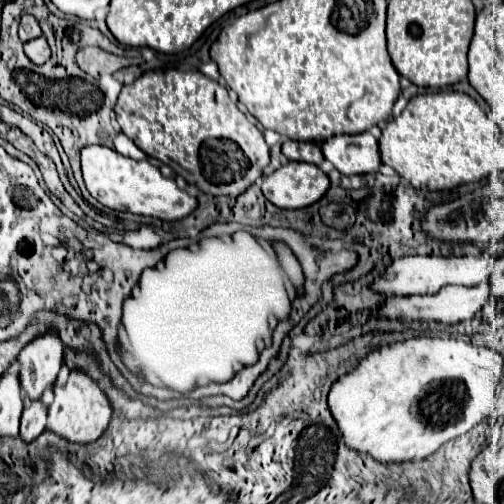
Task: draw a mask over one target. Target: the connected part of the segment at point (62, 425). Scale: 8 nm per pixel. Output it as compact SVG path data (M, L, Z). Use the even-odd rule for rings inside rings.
M71 370L69 380L65 386L55 388L55 400L49 406L49 420L47 428L71 442L91 444L95 442L111 420L111 402L107 394L99 388L99 384L85 372L85 370Z

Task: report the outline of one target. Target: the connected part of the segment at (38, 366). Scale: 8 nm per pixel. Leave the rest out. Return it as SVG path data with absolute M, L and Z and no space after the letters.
M55 328L39 334L19 354L21 388L31 400L41 398L43 390L55 382L63 364L63 344Z

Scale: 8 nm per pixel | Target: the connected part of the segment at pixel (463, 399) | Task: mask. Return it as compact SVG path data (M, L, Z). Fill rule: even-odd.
M419 336L369 352L355 370L341 376L329 392L329 408L337 420L345 444L367 452L379 462L423 460L441 444L469 432L495 408L495 386L501 378L503 358L497 350L475 346L455 338Z

